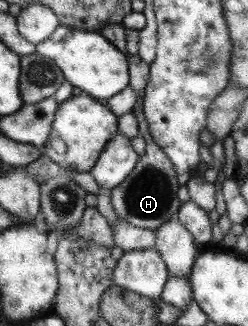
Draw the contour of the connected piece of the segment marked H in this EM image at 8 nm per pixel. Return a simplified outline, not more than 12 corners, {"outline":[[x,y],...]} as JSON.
{"outline":[[141,131],[145,153],[110,189],[117,217],[137,228],[177,221],[175,170]]}

